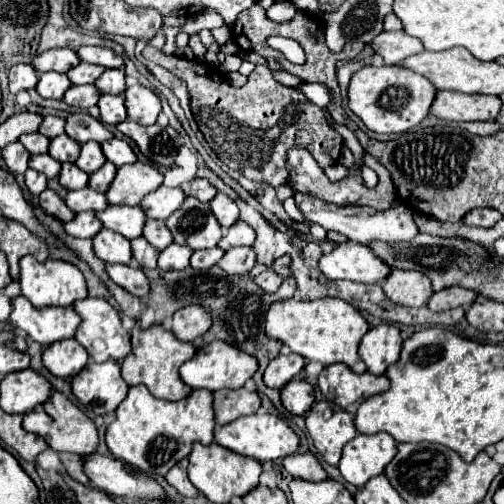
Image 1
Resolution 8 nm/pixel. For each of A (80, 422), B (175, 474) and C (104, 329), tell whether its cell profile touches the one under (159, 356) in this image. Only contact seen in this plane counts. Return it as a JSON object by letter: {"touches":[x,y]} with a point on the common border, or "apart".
{"A":"apart","B":"apart","C":{"touches":[130,343]}}

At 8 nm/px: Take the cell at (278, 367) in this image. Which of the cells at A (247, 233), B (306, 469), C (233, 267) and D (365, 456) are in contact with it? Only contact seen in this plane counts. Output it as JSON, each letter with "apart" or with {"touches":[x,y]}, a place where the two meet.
{"A":"apart","B":"apart","C":"apart","D":"apart"}

